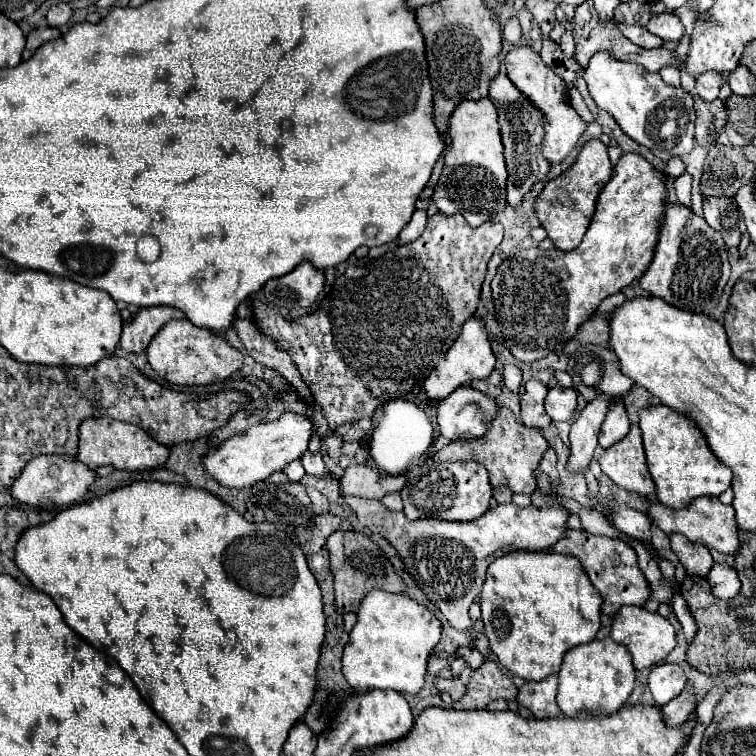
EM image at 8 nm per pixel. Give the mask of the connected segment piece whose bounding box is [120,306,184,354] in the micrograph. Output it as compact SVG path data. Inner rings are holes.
M152 306L152 308L140 308L138 314L124 324L120 346L126 352L144 352L154 338L154 334L170 320L184 318L184 312L170 308L170 306Z

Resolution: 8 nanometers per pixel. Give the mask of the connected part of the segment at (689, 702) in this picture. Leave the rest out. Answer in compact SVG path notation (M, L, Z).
M684 688L680 696L670 700L668 704L664 704L660 710L662 710L662 718L668 726L678 726L688 720L688 714L694 708L696 708L696 702L692 700L692 692L690 692L690 688Z

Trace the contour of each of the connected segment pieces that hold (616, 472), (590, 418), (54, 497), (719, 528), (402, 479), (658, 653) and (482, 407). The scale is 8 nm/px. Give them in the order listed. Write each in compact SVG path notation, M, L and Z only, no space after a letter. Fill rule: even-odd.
M632 426L624 440L610 446L600 456L600 468L614 484L630 492L640 496L652 496L656 492L654 480L646 466L642 432L638 426Z
M596 396L596 400L588 402L588 406L580 412L578 420L572 424L570 430L570 460L568 460L568 470L570 472L578 472L584 470L592 456L594 456L594 448L598 444L598 432L600 426L608 414L608 408L614 404L616 400L610 396Z
M52 454L52 456L38 456L30 460L10 490L12 496L22 504L28 504L32 508L54 510L54 508L64 508L84 502L84 496L90 492L96 480L98 480L96 472L86 468L86 464L80 462L78 458Z
M708 496L694 498L692 504L686 506L684 510L672 510L660 502L650 502L648 498L644 498L644 502L646 502L646 514L650 522L658 526L664 534L670 536L674 532L680 532L688 540L696 544L704 544L706 548L718 550L724 554L734 554L738 550L738 526L734 520L734 508L724 506L718 498L708 498Z
M350 466L340 478L340 494L382 500L388 492L400 492L406 484L406 476L382 476L372 466Z
M622 606L618 610L618 614L612 618L612 632L610 632L612 640L626 646L628 652L634 658L634 668L636 670L644 670L644 668L652 668L658 662L662 662L676 646L676 634L672 624L662 618L658 612L648 612L642 606Z
M460 386L438 404L438 432L448 440L482 436L496 416L496 400Z

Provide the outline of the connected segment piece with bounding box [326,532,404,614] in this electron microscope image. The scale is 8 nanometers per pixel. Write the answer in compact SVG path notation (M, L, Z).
M334 532L328 538L328 552L330 552L330 568L334 576L334 592L336 592L336 608L340 614L356 612L360 600L374 588L386 592L404 592L404 584L400 576L392 570L390 562L382 556L376 544L360 534L360 532Z

